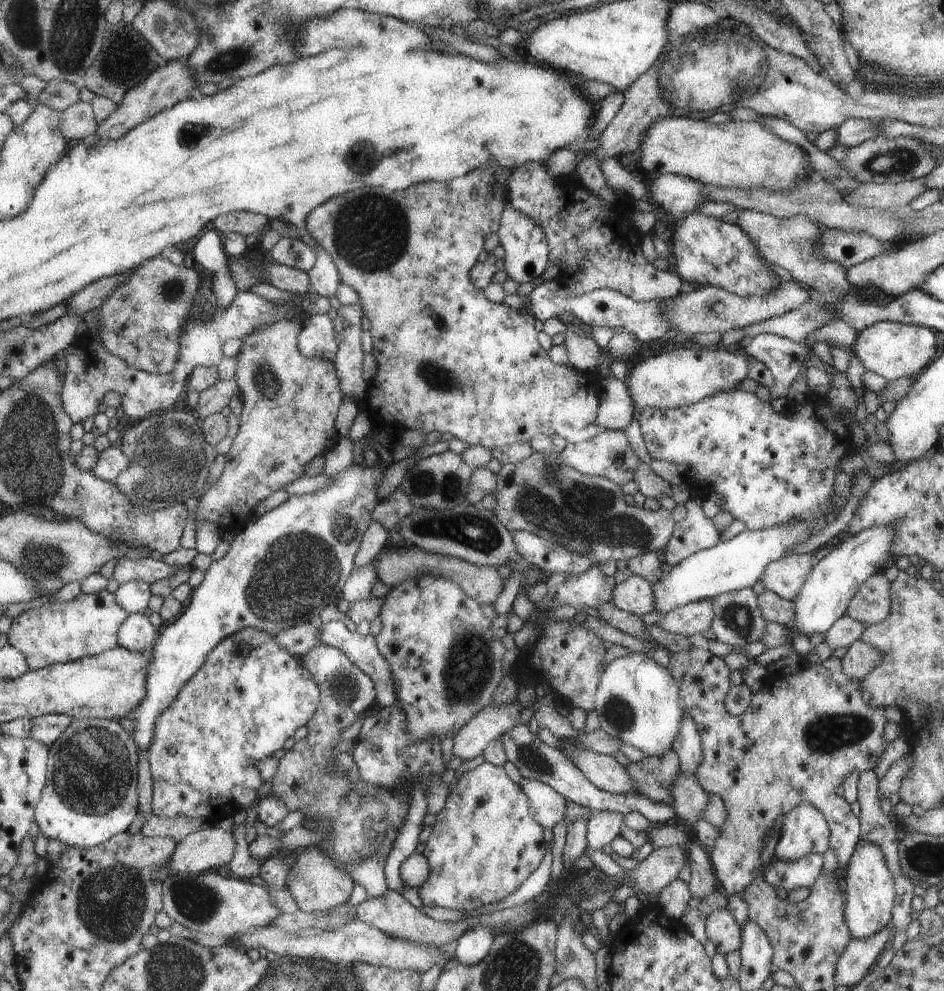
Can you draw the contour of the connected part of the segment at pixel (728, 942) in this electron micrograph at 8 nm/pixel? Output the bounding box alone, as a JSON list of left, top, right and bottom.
[705,908,741,954]

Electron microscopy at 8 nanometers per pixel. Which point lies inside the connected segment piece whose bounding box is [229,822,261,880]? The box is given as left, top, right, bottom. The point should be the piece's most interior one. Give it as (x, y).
(242, 865)

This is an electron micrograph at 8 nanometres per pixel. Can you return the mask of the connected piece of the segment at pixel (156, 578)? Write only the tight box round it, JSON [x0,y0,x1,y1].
[112,557,183,585]

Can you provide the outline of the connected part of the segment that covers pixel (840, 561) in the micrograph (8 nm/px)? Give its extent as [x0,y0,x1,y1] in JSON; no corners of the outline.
[786,525,895,639]

